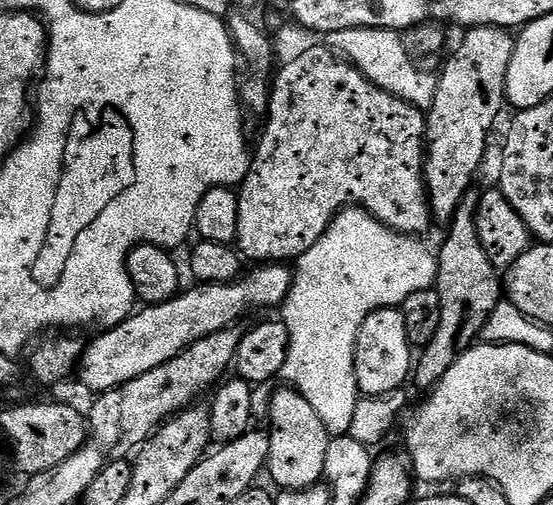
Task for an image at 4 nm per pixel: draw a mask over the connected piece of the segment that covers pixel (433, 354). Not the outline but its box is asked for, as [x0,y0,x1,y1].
[412,190,504,390]

